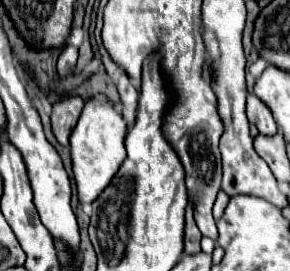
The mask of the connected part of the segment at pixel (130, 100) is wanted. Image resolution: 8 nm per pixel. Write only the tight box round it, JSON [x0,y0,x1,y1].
[119,73,139,129]

